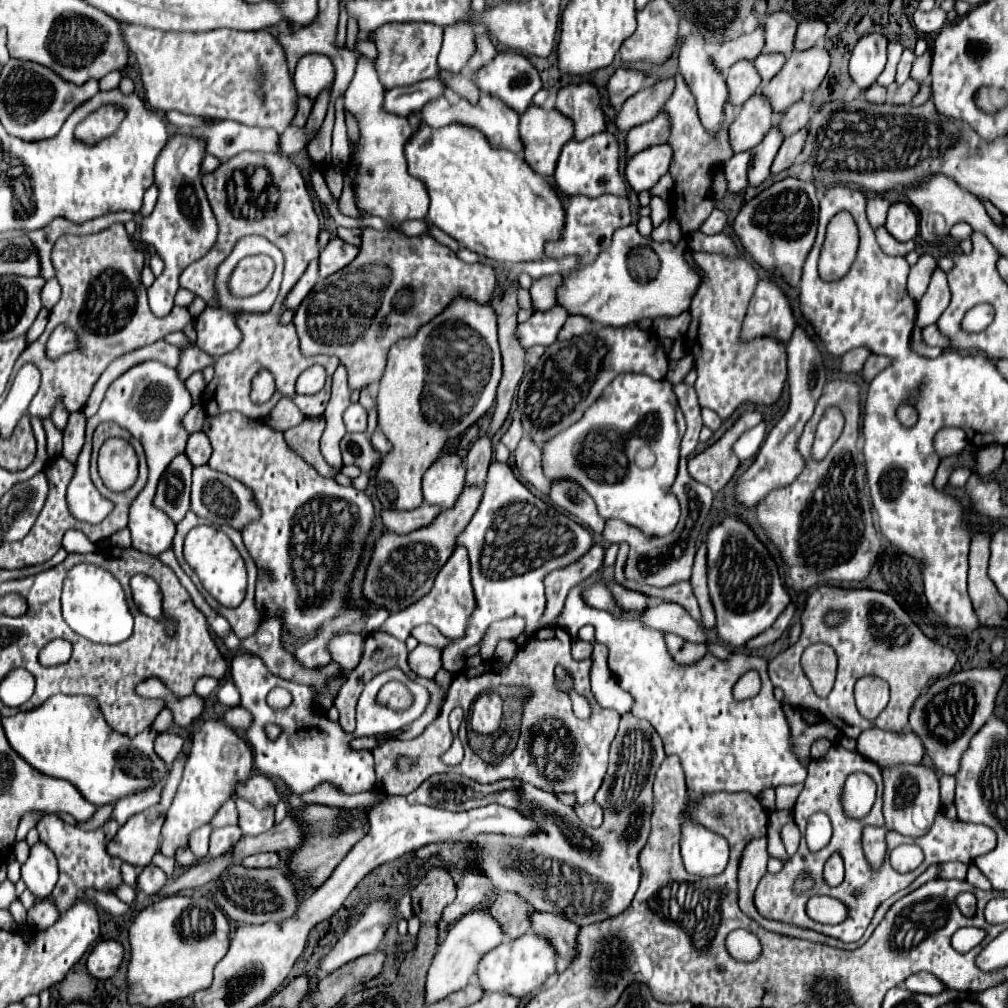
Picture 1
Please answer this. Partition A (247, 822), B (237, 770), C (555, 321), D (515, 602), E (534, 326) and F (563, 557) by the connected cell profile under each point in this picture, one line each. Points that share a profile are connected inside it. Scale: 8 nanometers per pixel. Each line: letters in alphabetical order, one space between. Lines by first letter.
A
B
C E
D F

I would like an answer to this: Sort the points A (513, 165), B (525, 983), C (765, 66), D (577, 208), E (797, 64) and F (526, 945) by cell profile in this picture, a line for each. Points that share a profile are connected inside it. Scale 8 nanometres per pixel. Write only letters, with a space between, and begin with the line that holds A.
A
B F
C
D
E

